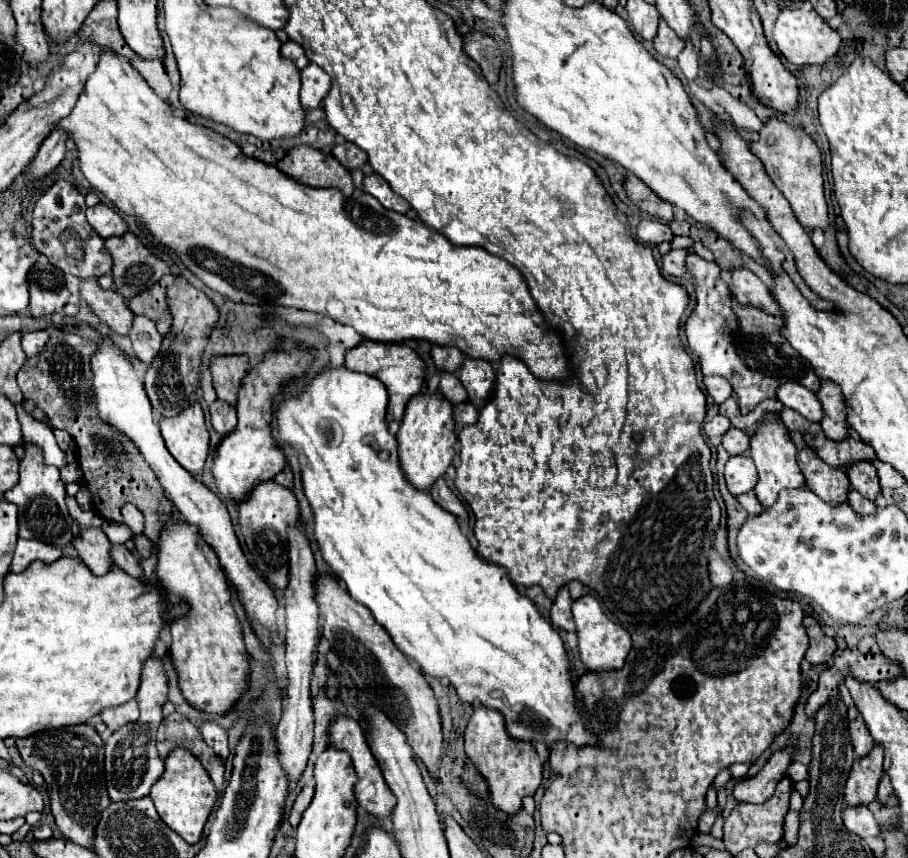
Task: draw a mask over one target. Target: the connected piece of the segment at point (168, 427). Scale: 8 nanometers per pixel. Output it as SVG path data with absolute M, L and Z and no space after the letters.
M193 401L183 413L161 417L159 425L165 445L177 463L189 473L201 473L209 451L209 433L201 405Z

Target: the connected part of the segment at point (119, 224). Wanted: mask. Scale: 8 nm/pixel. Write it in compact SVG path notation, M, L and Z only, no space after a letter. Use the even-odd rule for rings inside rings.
M101 203L95 205L93 209L87 209L87 221L97 231L97 235L103 239L123 235L127 231L127 225L119 217L119 213L109 209L107 205L101 205Z

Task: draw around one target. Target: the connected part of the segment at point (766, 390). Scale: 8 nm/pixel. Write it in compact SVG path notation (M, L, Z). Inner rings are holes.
M689 253L687 261L685 261L685 267L693 277L693 287L695 287L695 295L697 295L697 307L695 307L695 311L691 313L691 317L685 325L685 335L687 335L689 349L697 357L703 375L721 375L731 383L733 391L739 397L741 413L745 415L757 403L761 403L763 399L775 397L775 389L777 389L779 381L749 369L739 359L739 355L735 353L735 347L731 345L731 331L735 329L737 321L735 321L735 313L731 311L731 291L729 291L727 281L721 277L719 265L713 263L713 261L711 263L703 261L695 253Z

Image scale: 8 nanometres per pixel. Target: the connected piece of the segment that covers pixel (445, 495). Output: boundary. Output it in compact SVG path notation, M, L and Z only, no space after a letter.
M439 479L439 481L431 487L431 497L433 497L433 501L435 501L439 507L443 507L445 511L453 513L463 527L467 525L467 519L469 519L467 509L465 509L463 503L457 499L457 495L445 485L443 479Z

